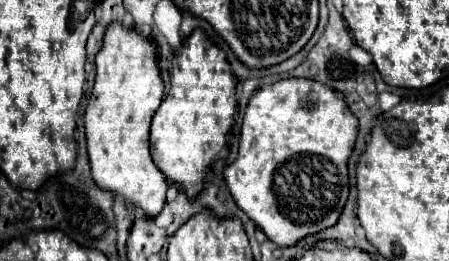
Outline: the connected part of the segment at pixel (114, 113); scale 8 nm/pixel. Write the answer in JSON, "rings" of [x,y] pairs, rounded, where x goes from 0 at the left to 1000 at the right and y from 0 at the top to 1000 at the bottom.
{"rings":[[[249,88],[232,134],[232,172],[223,203],[214,211],[214,318],[209,318],[209,349],[200,364],[192,433],[187,433],[196,609],[200,609],[209,701],[223,724],[263,747],[285,785],[312,793],[321,831],[330,839],[343,839],[361,808],[361,793],[370,785],[370,724],[374,724],[374,686],[343,632],[334,602],[334,548],[330,548],[334,464],[347,418],[356,410],[361,372],[365,372],[365,318],[361,318],[356,264],[347,241],[347,172],[321,149],[298,111],[285,119],[272,103],[272,88]]]}

